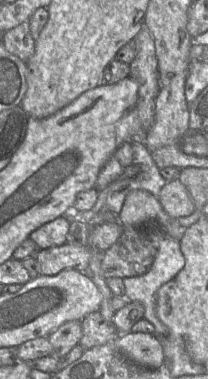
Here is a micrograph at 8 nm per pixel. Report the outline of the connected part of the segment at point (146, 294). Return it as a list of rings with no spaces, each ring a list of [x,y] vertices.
[[[166,235],[160,243],[154,262],[148,272],[136,277],[123,278],[125,285],[125,296],[129,301],[140,302],[144,306],[144,318],[151,322],[155,328],[155,335],[165,339],[168,335],[168,328],[161,322],[156,314],[156,294],[159,288],[166,282],[173,279],[185,265],[185,258],[178,240]]]

